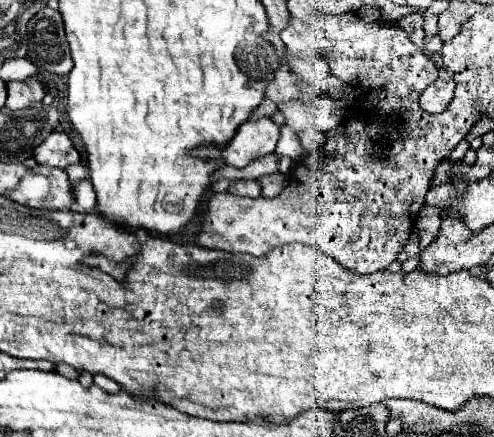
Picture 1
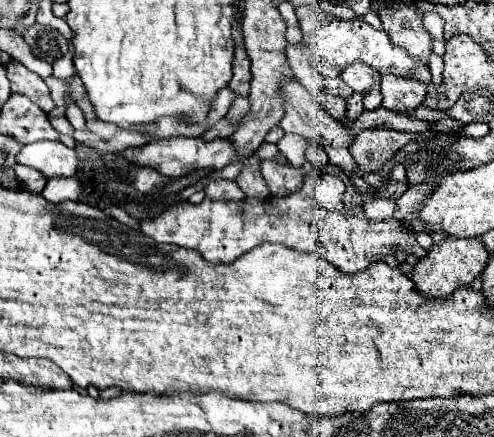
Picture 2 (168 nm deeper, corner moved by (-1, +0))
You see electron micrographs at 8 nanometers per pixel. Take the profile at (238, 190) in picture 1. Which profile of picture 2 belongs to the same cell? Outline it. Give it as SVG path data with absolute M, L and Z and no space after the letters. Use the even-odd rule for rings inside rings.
M210 179L204 187L204 193L208 199L218 199L218 201L240 201L244 199L244 193L234 181L228 179Z

